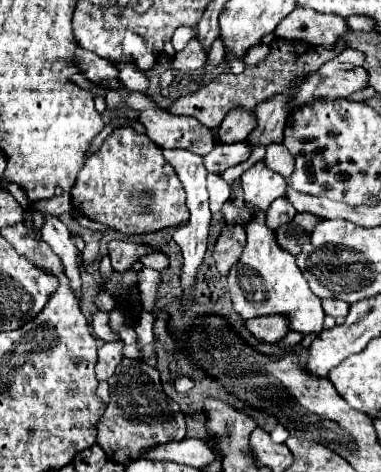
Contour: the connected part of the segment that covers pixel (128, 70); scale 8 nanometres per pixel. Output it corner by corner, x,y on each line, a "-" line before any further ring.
115,64
119,78
132,91
144,92
149,88
149,80
143,71
139,71
132,64

